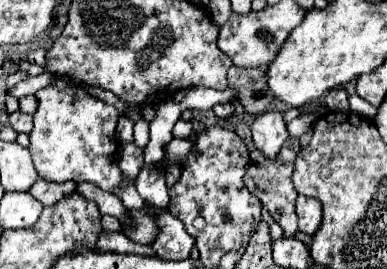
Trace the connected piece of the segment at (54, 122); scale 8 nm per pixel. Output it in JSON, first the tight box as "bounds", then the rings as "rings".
{"bounds":[30,76,144,208],"rings":[[[54,76],[52,82],[36,92],[38,110],[34,112],[34,128],[30,132],[30,152],[36,164],[36,170],[42,178],[50,182],[94,182],[102,190],[120,196],[126,208],[142,208],[144,202],[136,190],[136,180],[126,180],[118,166],[118,140],[116,140],[116,122],[118,110],[94,96],[81,87],[82,81],[72,76]]]}

